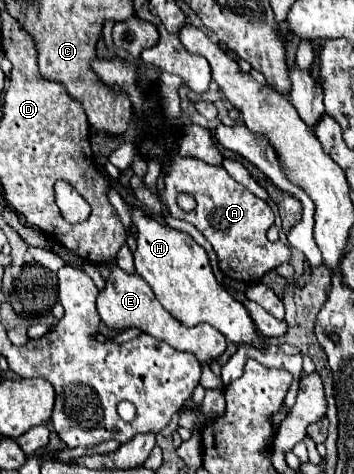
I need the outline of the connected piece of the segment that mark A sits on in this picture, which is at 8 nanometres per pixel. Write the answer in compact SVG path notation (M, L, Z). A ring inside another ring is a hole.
M167 150L163 154L163 162L169 160L173 164L165 176L161 198L169 206L171 216L191 222L211 242L225 276L241 282L259 282L269 270L291 260L291 248L287 244L279 240L271 242L267 238L267 228L273 224L273 210L265 200L235 182L223 166L211 166L197 158L181 158L175 150ZM183 192L191 194L197 202L191 212L181 210L177 204L177 196Z

